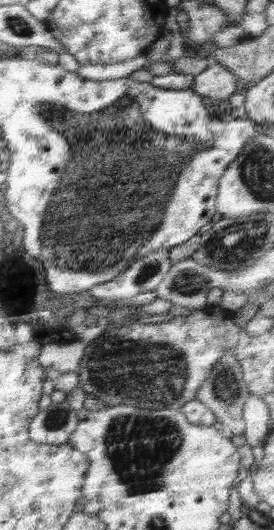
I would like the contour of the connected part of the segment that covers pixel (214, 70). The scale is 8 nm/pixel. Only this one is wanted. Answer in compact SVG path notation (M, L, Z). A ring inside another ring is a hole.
M212 63L194 76L193 91L202 97L209 97L215 101L229 99L237 87L238 77L221 63Z

